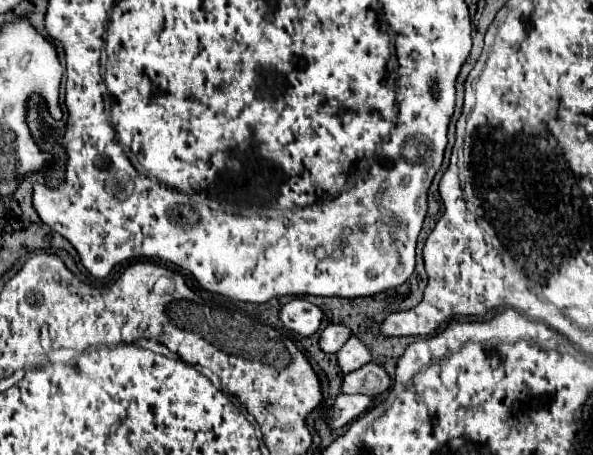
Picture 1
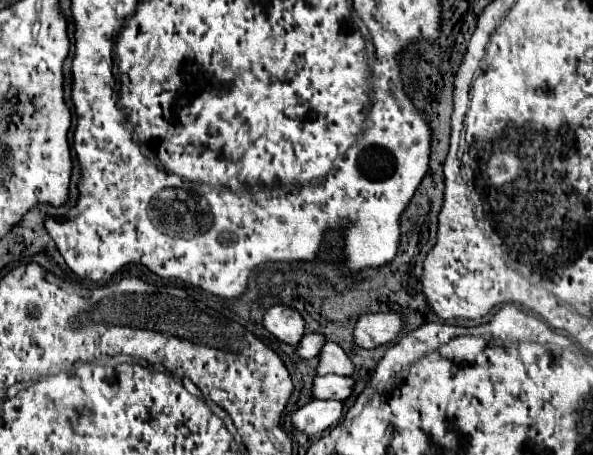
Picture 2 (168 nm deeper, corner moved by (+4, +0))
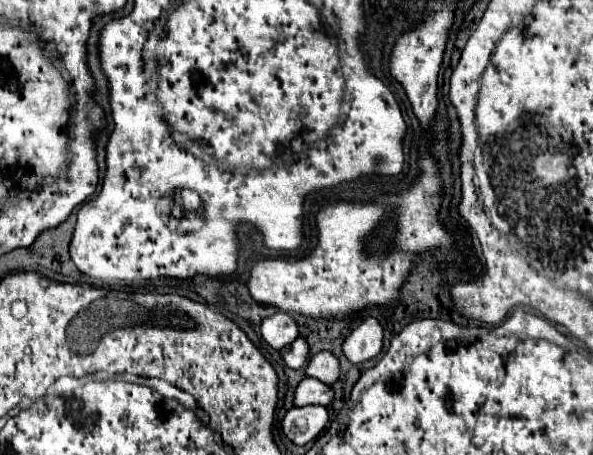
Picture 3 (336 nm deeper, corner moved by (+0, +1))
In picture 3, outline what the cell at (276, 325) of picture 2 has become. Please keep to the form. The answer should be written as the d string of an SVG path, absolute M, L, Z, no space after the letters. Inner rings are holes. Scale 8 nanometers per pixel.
M284 312L264 318L260 332L262 332L262 338L276 350L282 350L284 346L292 344L300 334L298 324Z

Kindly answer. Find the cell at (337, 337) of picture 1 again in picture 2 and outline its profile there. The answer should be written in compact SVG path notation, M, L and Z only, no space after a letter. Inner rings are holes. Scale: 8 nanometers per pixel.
M306 333L300 339L300 343L296 345L296 355L300 359L312 359L312 357L316 357L320 353L322 345L324 345L324 337L322 335L318 335L318 333Z

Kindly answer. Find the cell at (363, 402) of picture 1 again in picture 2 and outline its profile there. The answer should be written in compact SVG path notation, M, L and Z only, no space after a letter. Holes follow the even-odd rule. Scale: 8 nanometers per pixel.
M310 401L292 415L292 427L304 435L320 435L342 415L340 401Z

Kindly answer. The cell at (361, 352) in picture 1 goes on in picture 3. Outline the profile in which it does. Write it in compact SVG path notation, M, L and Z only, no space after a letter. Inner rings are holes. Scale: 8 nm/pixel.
M324 350L312 356L312 360L306 366L306 376L312 376L316 380L322 380L324 384L334 384L340 378L340 362L338 358Z

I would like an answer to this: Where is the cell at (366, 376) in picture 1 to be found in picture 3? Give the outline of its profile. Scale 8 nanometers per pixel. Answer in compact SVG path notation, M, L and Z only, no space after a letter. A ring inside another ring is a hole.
M304 378L294 394L294 404L298 406L308 406L308 404L322 404L330 406L334 400L334 390L332 386L314 380L314 378Z

